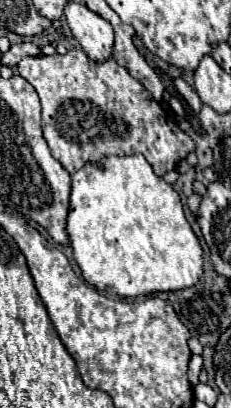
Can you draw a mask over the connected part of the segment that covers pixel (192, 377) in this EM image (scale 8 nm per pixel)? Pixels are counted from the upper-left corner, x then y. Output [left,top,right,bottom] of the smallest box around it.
[188,356,202,386]

